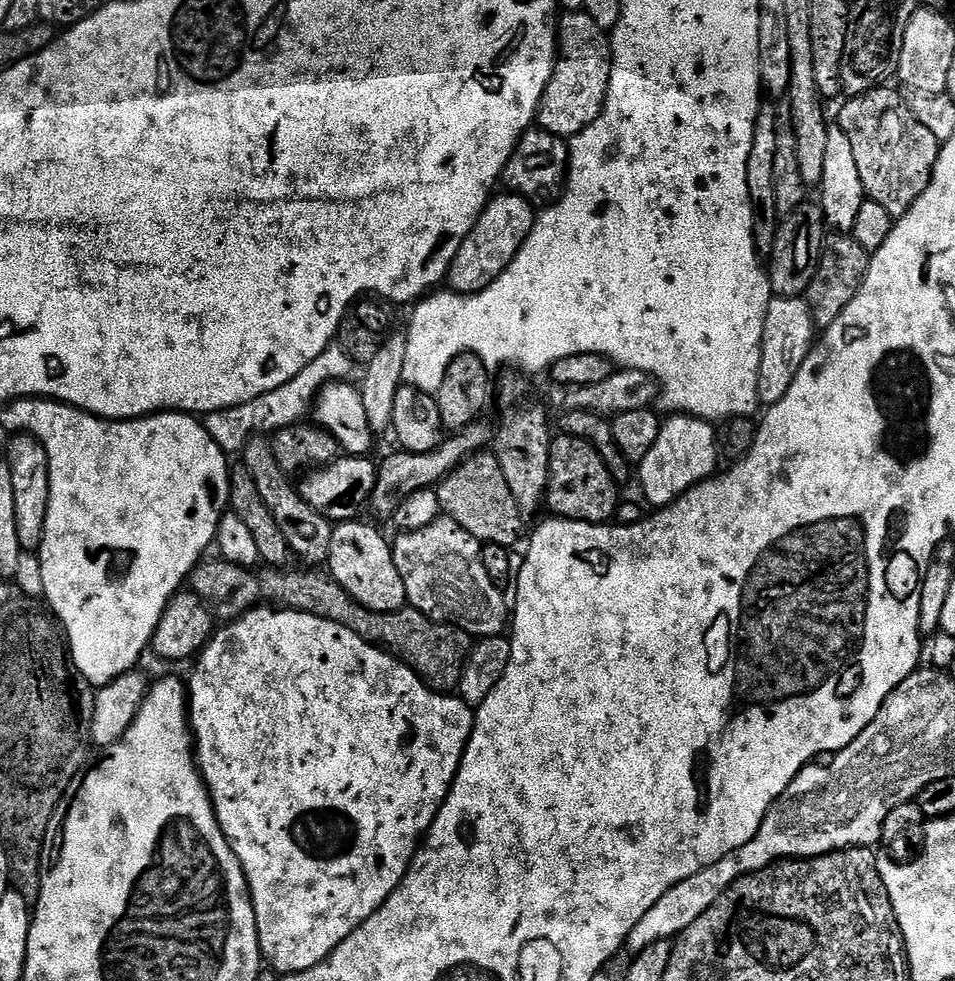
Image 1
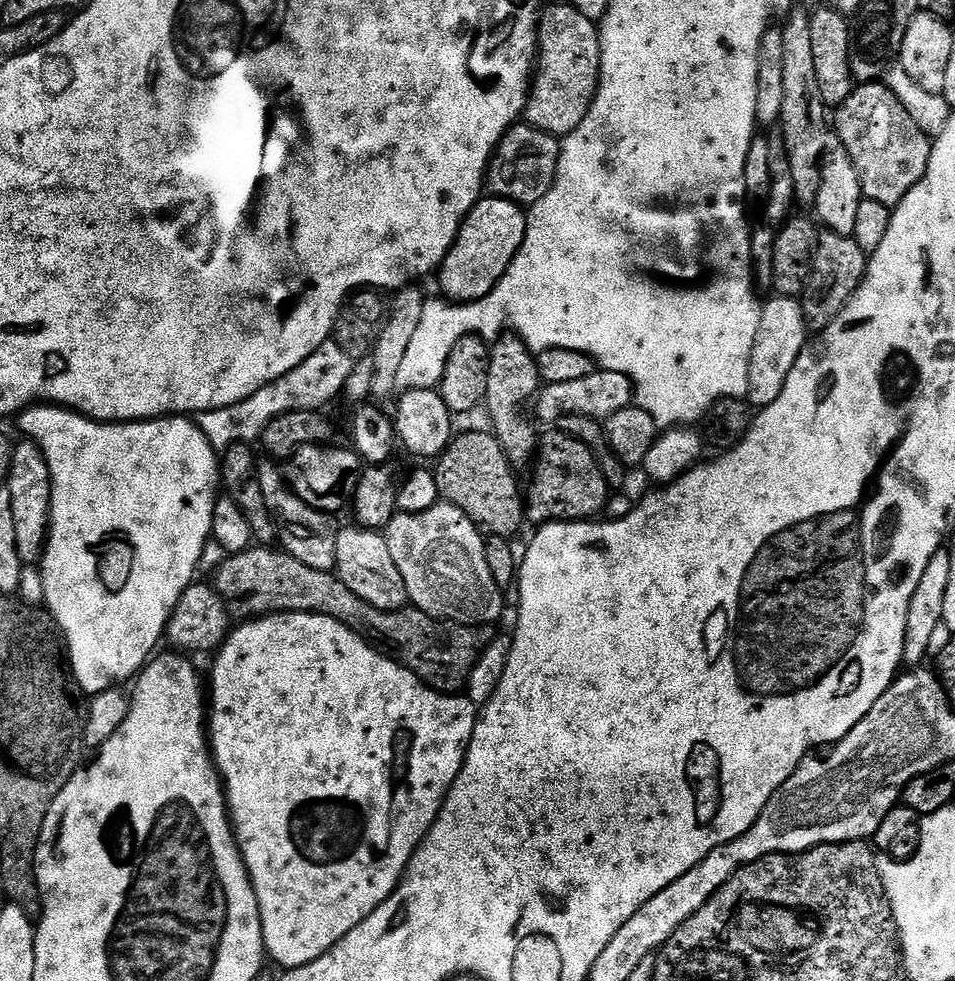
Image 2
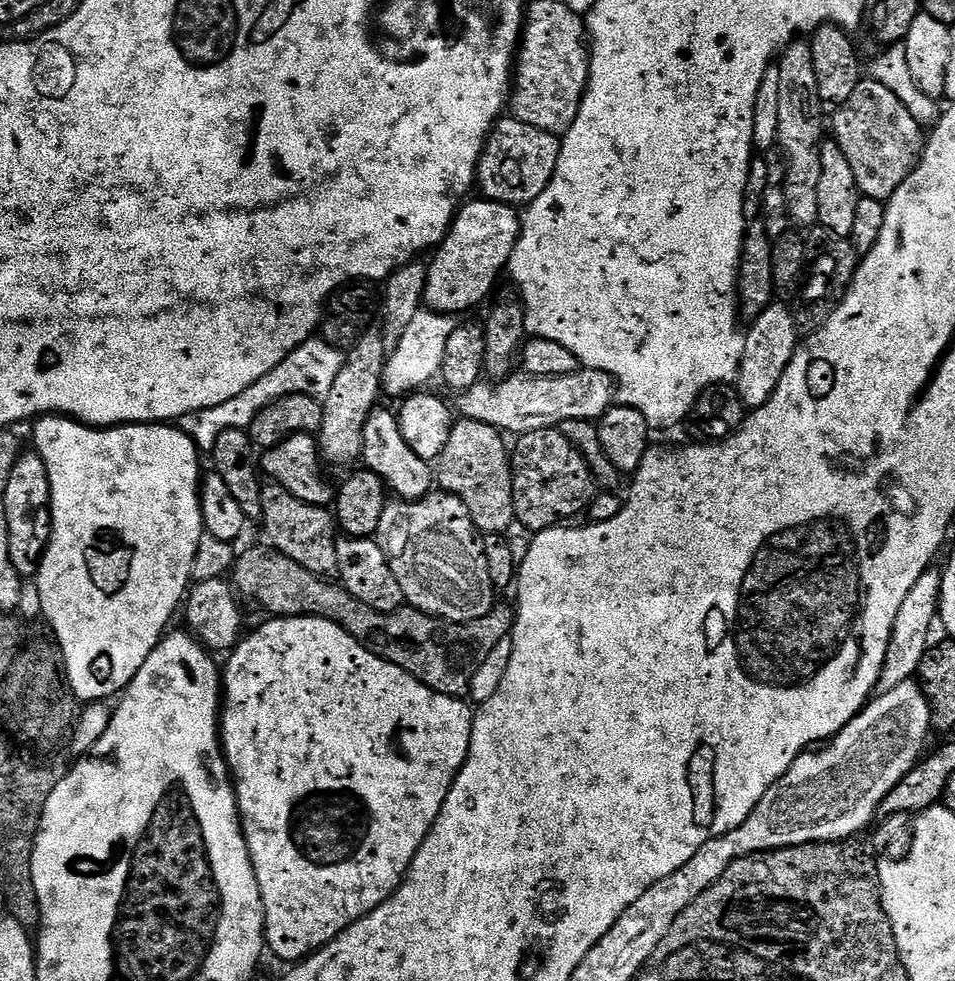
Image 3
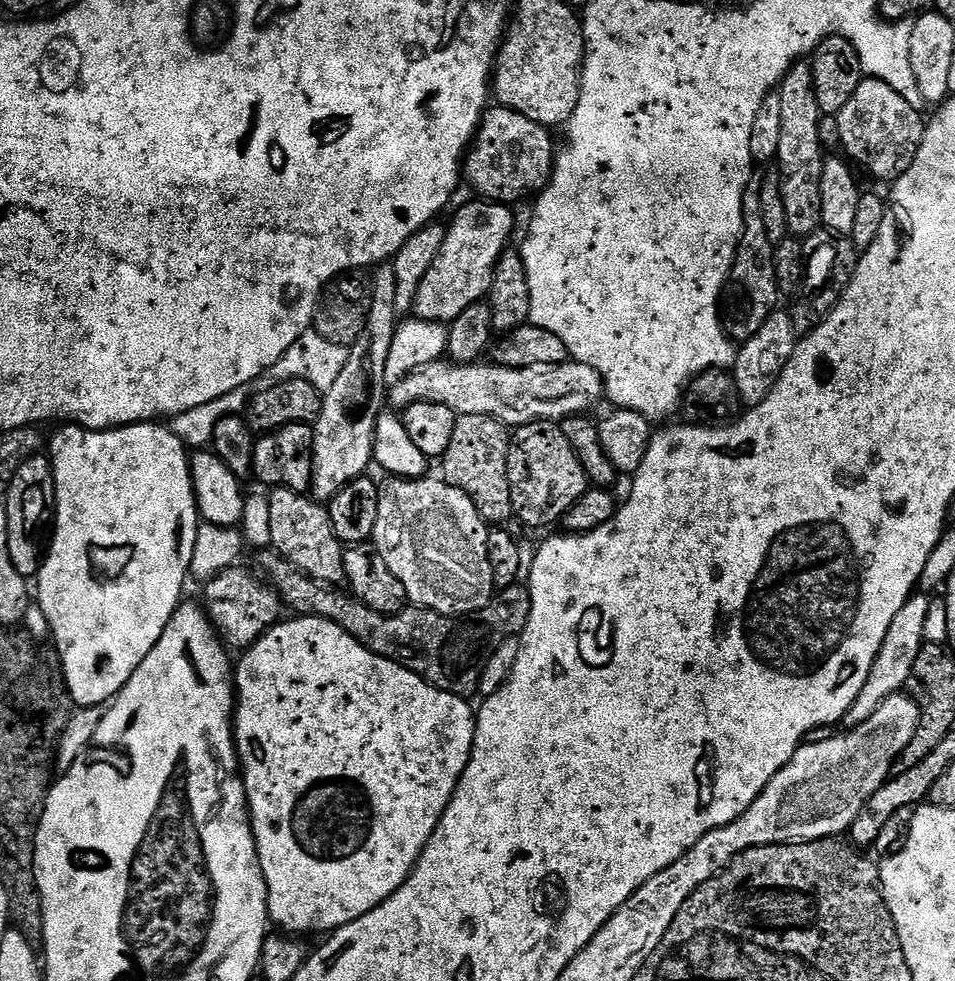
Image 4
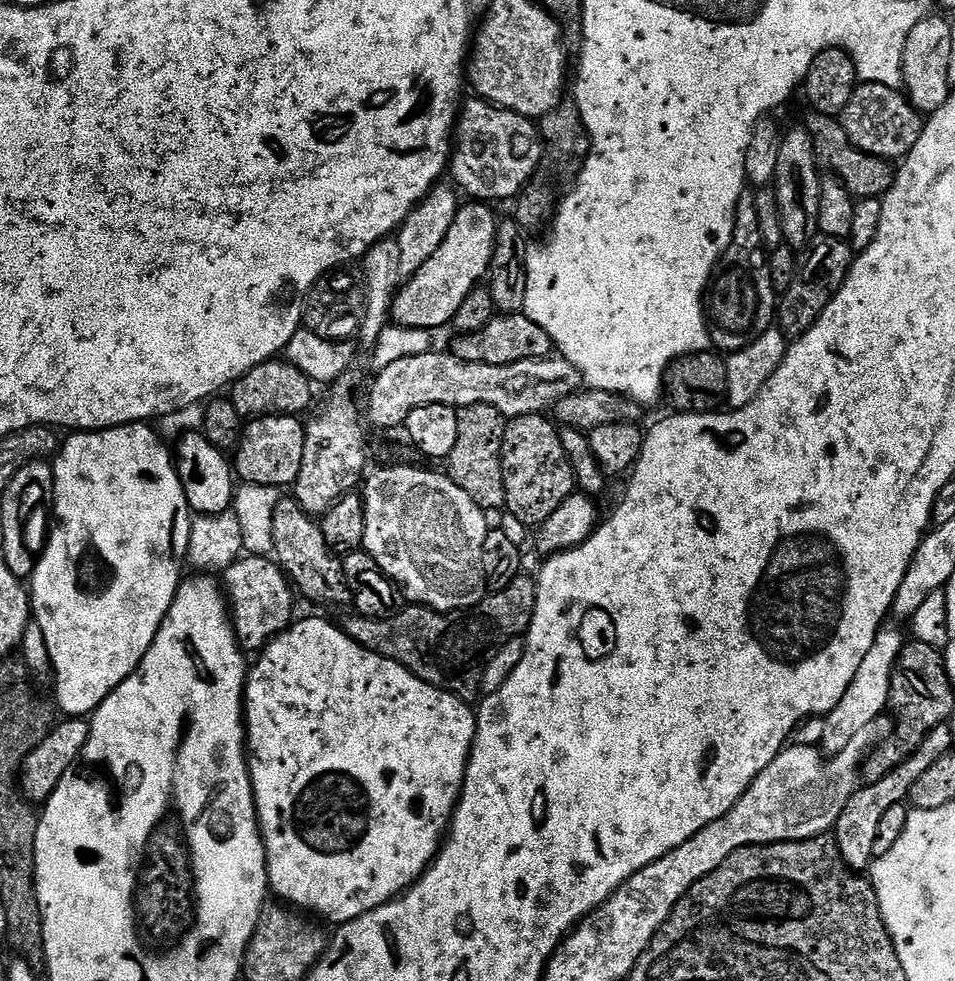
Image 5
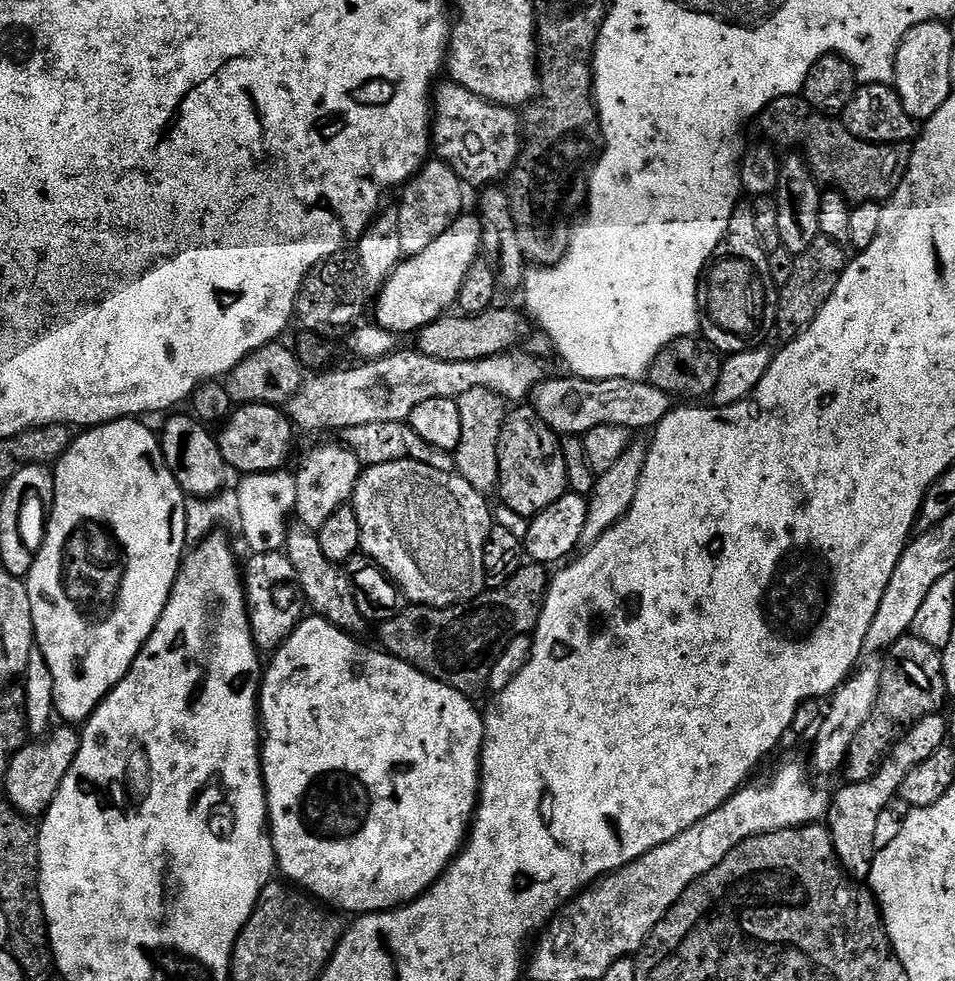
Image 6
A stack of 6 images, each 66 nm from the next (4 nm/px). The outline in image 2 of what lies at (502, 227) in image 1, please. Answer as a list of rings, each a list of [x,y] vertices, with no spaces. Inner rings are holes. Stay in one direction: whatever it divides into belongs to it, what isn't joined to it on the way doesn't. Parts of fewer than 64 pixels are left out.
[[[493,195],[480,199],[460,227],[455,246],[440,263],[438,277],[440,276],[440,288],[445,292],[441,293],[449,301],[458,304],[469,304],[486,298],[514,262],[526,238],[527,225],[525,209],[513,200],[501,200]]]

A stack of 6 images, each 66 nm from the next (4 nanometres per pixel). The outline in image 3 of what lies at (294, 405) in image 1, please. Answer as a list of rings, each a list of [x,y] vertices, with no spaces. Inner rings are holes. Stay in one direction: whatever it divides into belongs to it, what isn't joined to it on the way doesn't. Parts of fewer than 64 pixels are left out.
[[[312,337],[298,346],[282,362],[270,370],[269,374],[254,382],[253,386],[244,390],[242,394],[224,402],[220,406],[210,407],[204,411],[196,411],[194,414],[181,416],[178,427],[195,441],[196,447],[202,452],[210,452],[217,444],[218,438],[228,429],[246,430],[263,409],[268,408],[273,402],[283,397],[303,394],[325,400],[334,386],[338,374],[344,369],[346,363],[345,353],[337,346],[319,337]]]

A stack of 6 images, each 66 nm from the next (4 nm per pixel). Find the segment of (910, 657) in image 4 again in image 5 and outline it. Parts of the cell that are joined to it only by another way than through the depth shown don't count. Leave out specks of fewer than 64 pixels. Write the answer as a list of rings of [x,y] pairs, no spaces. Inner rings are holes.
[[[891,626],[880,629],[874,646],[870,650],[870,654],[866,654],[864,664],[858,670],[850,690],[842,698],[838,707],[823,717],[824,744],[822,743],[822,748],[825,753],[835,754],[846,750],[846,746],[850,746],[852,739],[860,731],[866,730],[866,726],[870,726],[870,722],[885,715],[892,699],[892,673],[895,672],[896,665],[900,662],[900,653],[903,652],[905,643],[906,637],[898,629],[891,628]]]

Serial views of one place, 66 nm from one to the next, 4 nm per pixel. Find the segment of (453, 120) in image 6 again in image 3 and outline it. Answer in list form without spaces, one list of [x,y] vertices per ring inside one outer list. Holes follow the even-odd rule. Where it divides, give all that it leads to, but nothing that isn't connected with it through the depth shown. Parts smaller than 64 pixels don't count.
[[[515,118],[496,121],[486,141],[486,151],[480,155],[478,188],[489,200],[499,204],[527,206],[550,186],[558,166],[561,141],[553,133],[543,132]]]

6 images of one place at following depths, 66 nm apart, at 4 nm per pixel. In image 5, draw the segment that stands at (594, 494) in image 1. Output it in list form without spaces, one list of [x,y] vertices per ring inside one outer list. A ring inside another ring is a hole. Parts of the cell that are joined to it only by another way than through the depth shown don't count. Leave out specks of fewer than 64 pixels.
[[[544,414],[513,416],[504,426],[502,482],[506,486],[506,512],[531,530],[538,529],[577,491],[574,470],[562,446],[560,428],[548,418]]]

